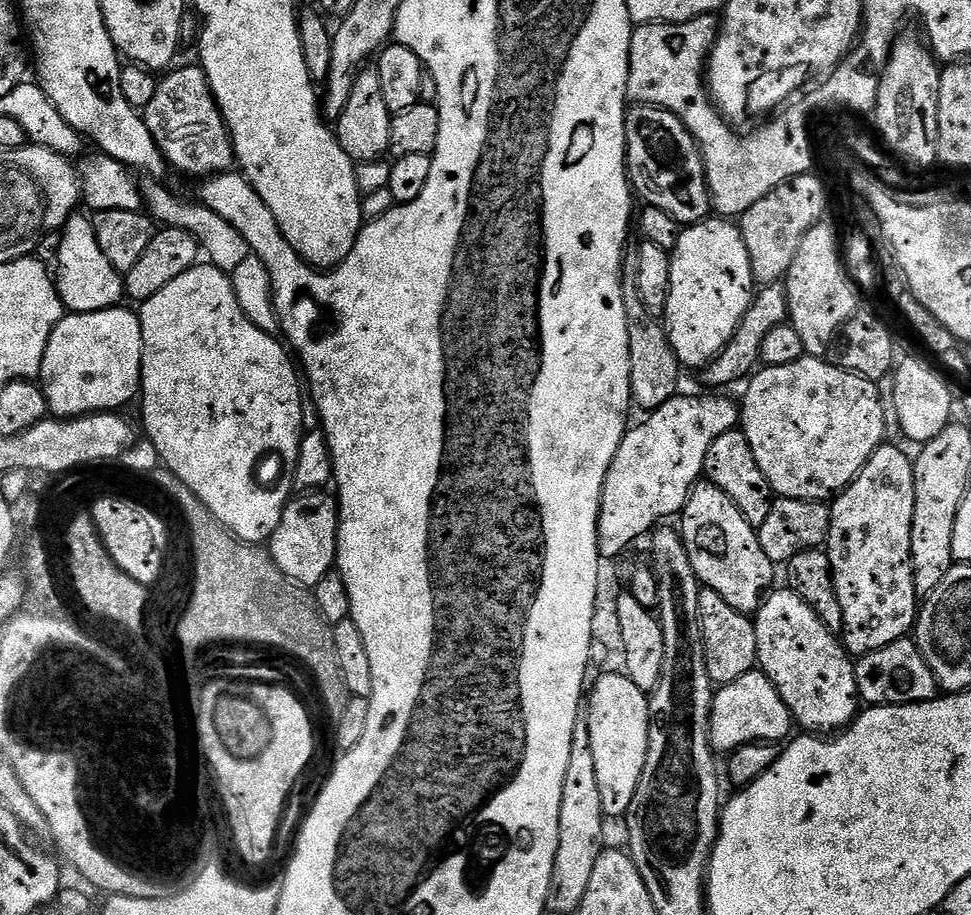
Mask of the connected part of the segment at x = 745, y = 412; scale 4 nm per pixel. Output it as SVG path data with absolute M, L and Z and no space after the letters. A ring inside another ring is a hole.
M806 354L798 362L790 362L790 366L761 367L747 381L746 387L748 389L744 392L744 404L742 400L742 407L740 408L739 427L746 434L746 438L750 442L750 450L754 450L754 458L758 462L758 467L762 470L762 474L766 474L766 482L770 482L772 491L777 497L785 500L831 501L848 488L850 482L854 482L854 478L863 470L868 459L874 454L874 450L878 450L880 445L885 443L886 422L883 418L882 402L879 398L877 385L858 374L848 372L845 368L839 368L838 365L829 362L827 359Z

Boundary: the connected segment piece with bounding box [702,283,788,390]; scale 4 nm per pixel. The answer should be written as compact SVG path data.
M783 283L765 284L755 293L753 302L746 310L738 330L734 332L734 338L730 340L727 346L713 358L713 360L704 367L702 376L704 376L705 389L708 390L728 390L731 384L747 381L749 377L757 371L760 364L760 351L762 342L771 334L775 328L780 327L788 319L788 299Z

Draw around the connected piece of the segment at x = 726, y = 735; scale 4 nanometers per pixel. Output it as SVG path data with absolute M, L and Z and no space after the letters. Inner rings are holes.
M759 670L742 674L742 678L723 685L712 697L710 738L717 753L731 754L747 744L787 741L793 735L792 728L794 721L786 702Z

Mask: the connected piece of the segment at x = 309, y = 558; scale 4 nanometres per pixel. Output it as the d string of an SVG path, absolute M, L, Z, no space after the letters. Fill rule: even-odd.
M324 490L297 495L284 505L282 522L274 530L266 547L272 553L274 562L286 578L309 590L315 589L328 572L333 571L336 562L336 543L340 529L340 506L335 495Z

